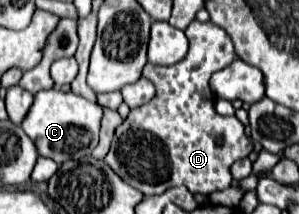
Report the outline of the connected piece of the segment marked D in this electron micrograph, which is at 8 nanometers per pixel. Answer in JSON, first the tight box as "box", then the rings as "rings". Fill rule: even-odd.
{"box":[106,20,254,196],"rings":[[[194,20],[188,26],[188,40],[190,40],[190,50],[182,62],[178,62],[174,66],[154,66],[154,64],[144,66],[142,76],[152,80],[152,84],[156,86],[156,96],[148,104],[134,108],[130,112],[130,116],[118,126],[118,130],[114,134],[112,148],[106,156],[106,164],[124,182],[128,182],[136,190],[140,190],[144,196],[164,194],[168,188],[182,186],[182,184],[194,194],[210,196],[212,192],[218,192],[218,190],[224,190],[230,186],[230,182],[232,182],[230,166],[236,160],[248,158],[248,154],[254,150],[252,140],[244,132],[244,124],[236,116],[216,114],[214,94],[208,86],[210,76],[214,72],[226,68],[236,58],[232,40],[220,26],[216,26],[212,22],[198,22],[198,20]],[[218,136],[224,138],[222,146],[216,144]]]}

